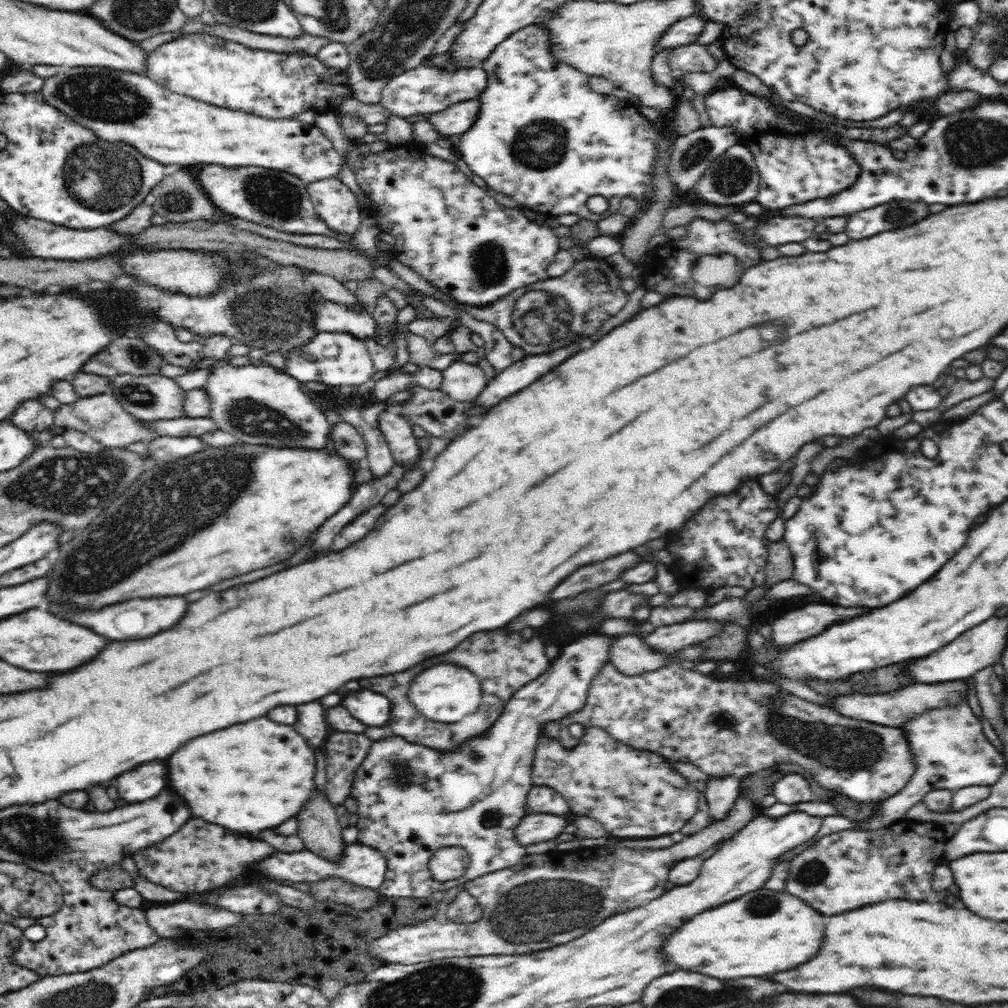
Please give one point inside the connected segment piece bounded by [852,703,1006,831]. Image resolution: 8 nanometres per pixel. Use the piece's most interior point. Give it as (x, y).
(951, 751)

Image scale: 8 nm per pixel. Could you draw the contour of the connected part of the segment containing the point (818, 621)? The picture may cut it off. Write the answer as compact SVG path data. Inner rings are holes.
M810 603L793 611L780 614L770 624L773 643L782 649L807 638L818 636L826 628L840 624L850 618L858 618L868 614L870 608L844 608L844 606L824 606Z

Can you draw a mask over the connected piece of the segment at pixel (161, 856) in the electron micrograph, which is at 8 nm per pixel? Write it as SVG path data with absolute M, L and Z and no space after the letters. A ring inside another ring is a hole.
M192 818L172 836L142 849L137 858L141 874L149 882L174 892L204 893L225 888L235 878L253 869L254 862L263 861L275 852L275 848L267 842L248 840L202 818ZM212 858L214 864L200 864L212 862Z

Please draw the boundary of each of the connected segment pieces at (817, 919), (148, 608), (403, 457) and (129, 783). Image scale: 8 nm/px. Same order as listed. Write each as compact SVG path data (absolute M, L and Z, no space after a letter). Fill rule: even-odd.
M756 890L682 924L664 944L664 954L671 971L696 970L714 978L772 976L812 960L824 942L824 930L824 916L800 898L784 891Z
M136 598L116 606L108 606L98 612L70 612L70 610L62 610L58 604L50 606L50 612L62 614L66 620L76 622L80 626L88 626L100 636L106 636L112 640L132 640L132 638L150 638L154 634L170 630L184 618L186 608L188 608L188 602L184 598L146 598L146 600Z
M382 412L378 416L379 430L398 463L412 465L422 452L417 437L412 433L411 424L398 412Z
M156 762L142 764L130 772L124 772L115 786L121 798L131 803L144 802L154 798L160 790L168 786L168 780L160 780L164 774L164 766Z

